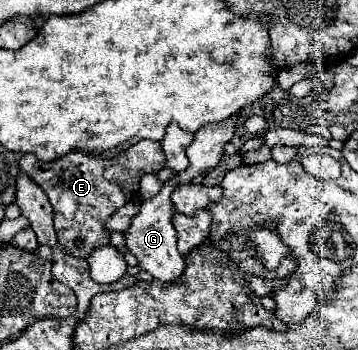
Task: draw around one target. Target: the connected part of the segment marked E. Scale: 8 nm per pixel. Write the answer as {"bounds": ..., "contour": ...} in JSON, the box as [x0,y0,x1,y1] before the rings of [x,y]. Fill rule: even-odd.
{"bounds":[20,141,164,259],"contour":[[[146,141],[136,143],[116,159],[84,155],[82,151],[72,151],[64,155],[64,159],[56,159],[56,163],[40,163],[34,155],[20,157],[20,173],[28,175],[48,195],[54,207],[54,229],[58,243],[68,255],[88,259],[94,249],[108,245],[110,233],[104,231],[106,219],[136,195],[142,175],[146,175],[148,171],[158,173],[160,169],[164,169],[152,167],[152,163],[146,167],[142,159],[144,143]],[[74,239],[82,239],[82,247],[76,247]]]}

